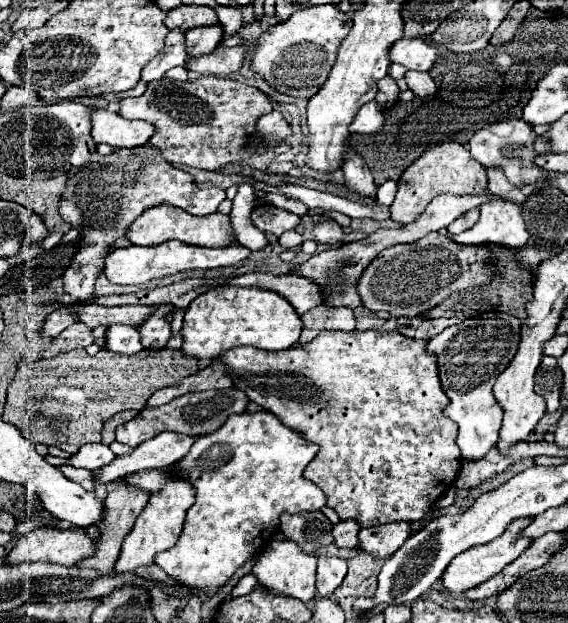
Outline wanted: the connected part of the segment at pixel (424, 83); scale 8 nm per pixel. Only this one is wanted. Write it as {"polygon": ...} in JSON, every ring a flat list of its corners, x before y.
{"polygon":[[405,72,405,80,415,96,431,96,435,92,435,82,429,72]]}

